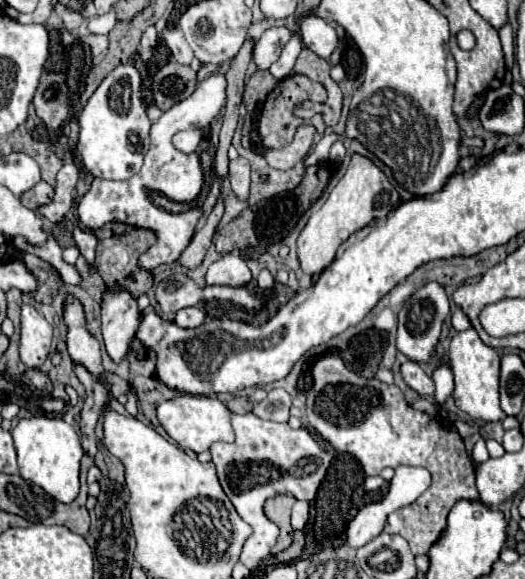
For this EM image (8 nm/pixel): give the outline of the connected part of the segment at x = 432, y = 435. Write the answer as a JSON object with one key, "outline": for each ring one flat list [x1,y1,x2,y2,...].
{"outline":[[337,355,321,357,313,365,313,387,307,393,307,421,339,453,349,453,355,459,359,459,367,475,379,475,381,469,397,467,397,465,421,465,431,473,433,481,429,485,429,495,419,497,409,507,393,511,385,523,385,533,397,533,405,537,409,541,413,555,425,555,429,551,429,547,437,541,441,531,447,527,447,515,459,499,469,499,469,501,479,499,475,487,475,469,473,463,469,461,469,453,465,451,463,439,459,437,457,429,453,425,445,427,439,419,427,417,425,413,409,407,397,385,381,383,375,377,363,379,357,373,349,371,343,365,341,357]]}

